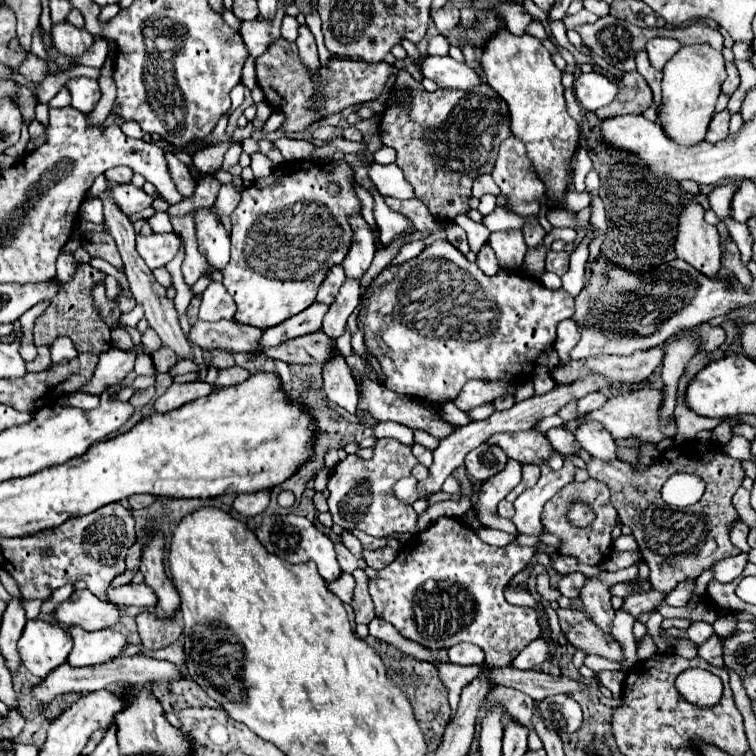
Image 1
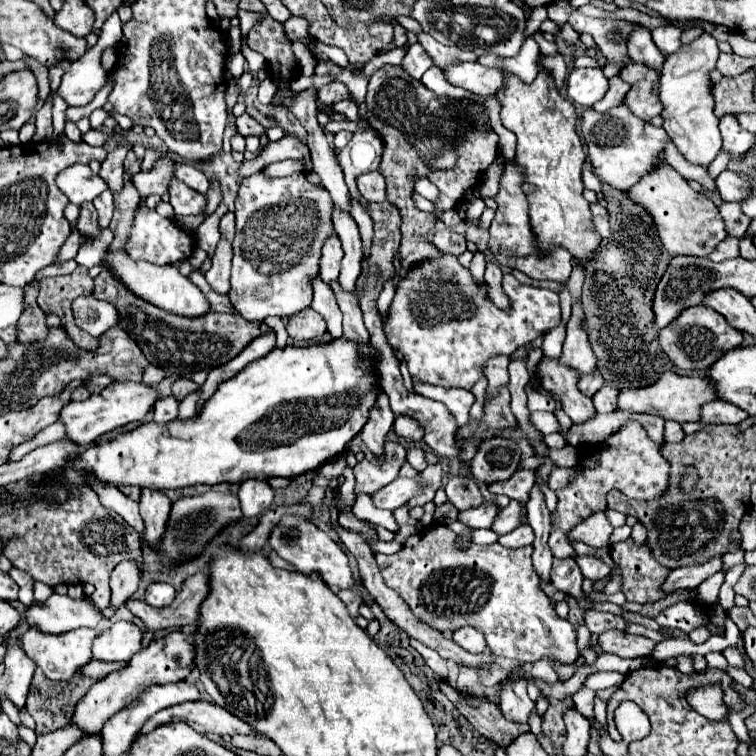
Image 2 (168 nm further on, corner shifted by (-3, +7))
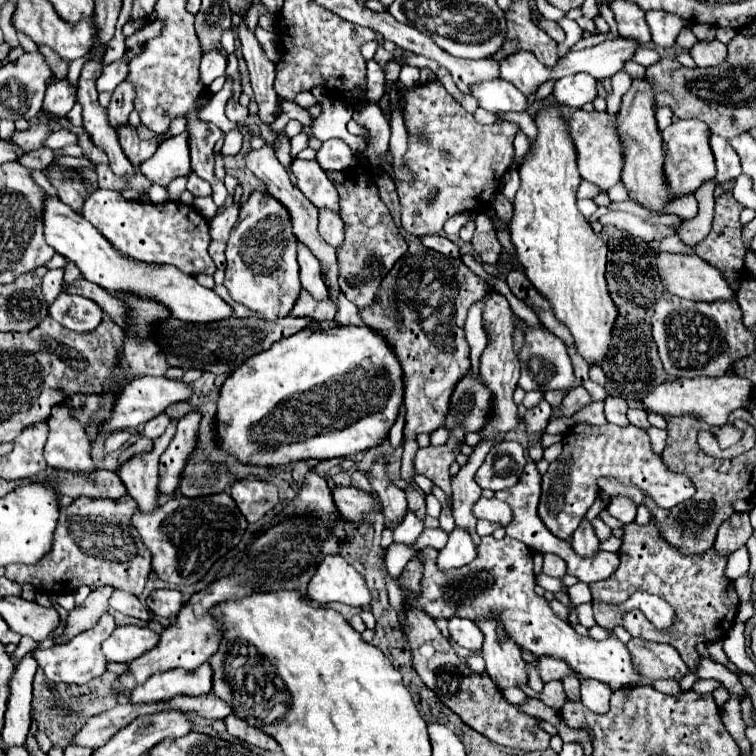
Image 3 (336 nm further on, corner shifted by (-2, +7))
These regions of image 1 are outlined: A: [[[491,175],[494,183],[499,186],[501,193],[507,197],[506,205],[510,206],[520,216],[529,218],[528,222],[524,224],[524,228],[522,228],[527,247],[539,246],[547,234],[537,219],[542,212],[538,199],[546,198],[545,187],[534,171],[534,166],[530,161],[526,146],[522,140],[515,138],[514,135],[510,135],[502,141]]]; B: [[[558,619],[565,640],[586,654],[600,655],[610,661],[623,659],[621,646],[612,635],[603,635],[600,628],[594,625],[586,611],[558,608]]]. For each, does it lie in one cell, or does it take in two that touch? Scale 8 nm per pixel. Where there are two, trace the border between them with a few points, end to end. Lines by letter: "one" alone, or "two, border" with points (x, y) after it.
A: one
B: one

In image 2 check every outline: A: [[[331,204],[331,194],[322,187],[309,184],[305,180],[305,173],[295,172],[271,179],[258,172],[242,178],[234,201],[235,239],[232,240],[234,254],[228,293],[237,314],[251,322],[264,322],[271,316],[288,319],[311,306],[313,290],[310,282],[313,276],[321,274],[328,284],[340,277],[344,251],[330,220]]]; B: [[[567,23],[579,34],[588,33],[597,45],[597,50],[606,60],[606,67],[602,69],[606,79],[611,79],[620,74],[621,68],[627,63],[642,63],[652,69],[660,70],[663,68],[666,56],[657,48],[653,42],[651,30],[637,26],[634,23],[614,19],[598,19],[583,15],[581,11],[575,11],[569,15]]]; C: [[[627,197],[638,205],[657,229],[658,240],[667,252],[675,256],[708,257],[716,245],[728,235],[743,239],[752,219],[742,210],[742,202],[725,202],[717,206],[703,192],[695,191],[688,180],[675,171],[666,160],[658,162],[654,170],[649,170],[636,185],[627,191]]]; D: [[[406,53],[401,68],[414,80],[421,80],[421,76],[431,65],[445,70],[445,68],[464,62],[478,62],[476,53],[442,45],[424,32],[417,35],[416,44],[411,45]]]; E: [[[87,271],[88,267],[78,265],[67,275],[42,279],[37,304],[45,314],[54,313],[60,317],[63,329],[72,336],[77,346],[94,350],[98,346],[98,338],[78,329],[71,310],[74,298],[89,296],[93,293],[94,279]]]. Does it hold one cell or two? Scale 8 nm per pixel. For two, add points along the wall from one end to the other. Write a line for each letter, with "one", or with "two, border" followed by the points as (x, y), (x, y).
A: two, border (333, 234), (331, 233), (321, 246), (321, 254), (318, 261), (318, 271), (320, 273)
B: two, border (636, 25), (628, 33), (626, 40), (626, 49), (631, 60)
C: two, border (718, 206), (723, 221), (727, 235)
D: two, border (416, 44), (421, 47), (434, 64)
E: one

